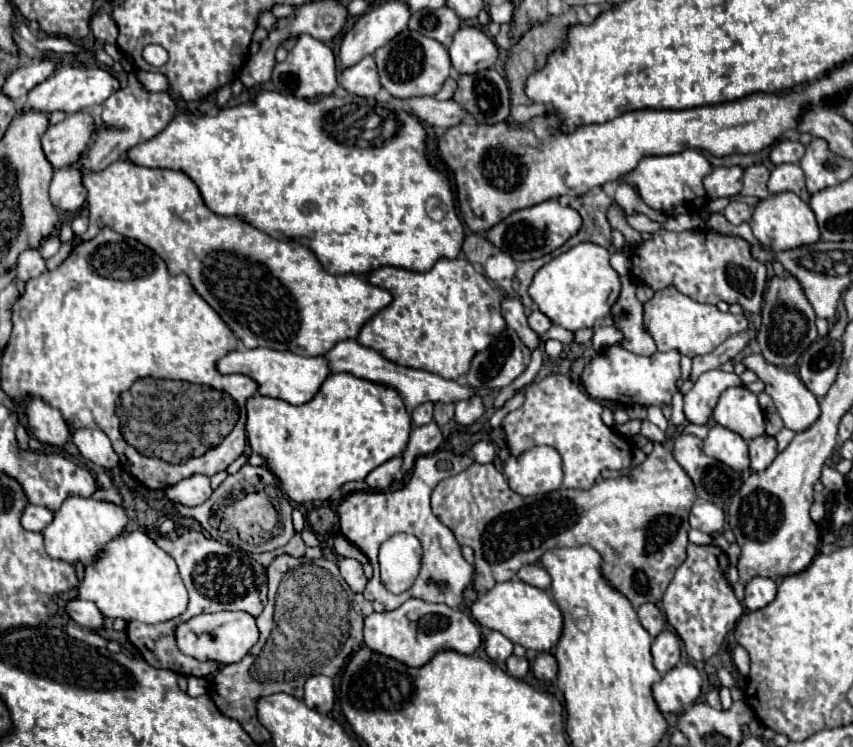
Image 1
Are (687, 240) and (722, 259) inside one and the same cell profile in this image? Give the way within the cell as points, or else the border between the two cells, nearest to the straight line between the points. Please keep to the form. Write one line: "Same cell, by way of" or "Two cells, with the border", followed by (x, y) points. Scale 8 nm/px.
Same cell, by way of (697, 244), (697, 259), (713, 265)

